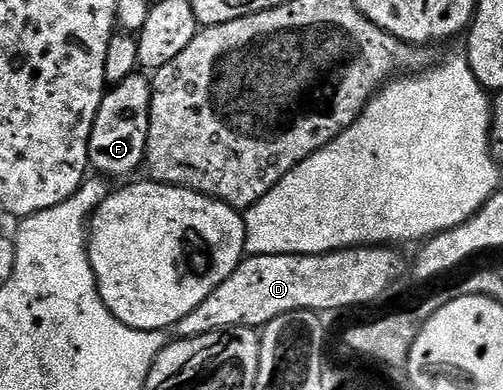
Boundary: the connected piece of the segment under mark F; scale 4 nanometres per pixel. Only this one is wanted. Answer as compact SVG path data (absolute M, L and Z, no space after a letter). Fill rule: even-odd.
M137 72L129 76L126 80L122 80L122 84L111 87L105 93L102 104L96 113L94 120L94 128L90 132L90 140L88 141L88 161L91 169L97 175L103 176L105 179L124 178L120 180L128 180L133 177L132 174L136 169L145 165L144 153L148 147L148 133L150 132L150 100L152 99L151 81L143 73Z

